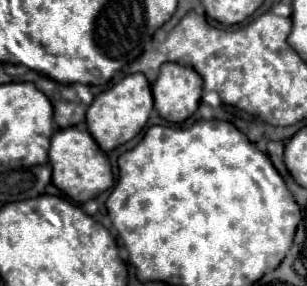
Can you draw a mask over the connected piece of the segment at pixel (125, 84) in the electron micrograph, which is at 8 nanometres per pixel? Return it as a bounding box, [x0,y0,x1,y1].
[87,73,153,151]

